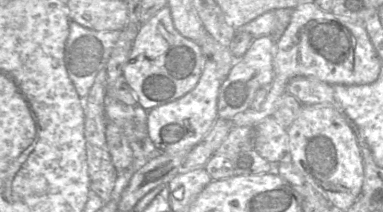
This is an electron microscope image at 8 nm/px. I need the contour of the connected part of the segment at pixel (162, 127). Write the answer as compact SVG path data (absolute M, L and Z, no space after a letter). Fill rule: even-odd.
M204 30L199 41L204 56L204 66L197 85L187 94L169 103L155 107L147 112L148 136L164 153L190 151L208 133L218 119L217 101L221 88L221 77L218 74L216 49L219 41Z

